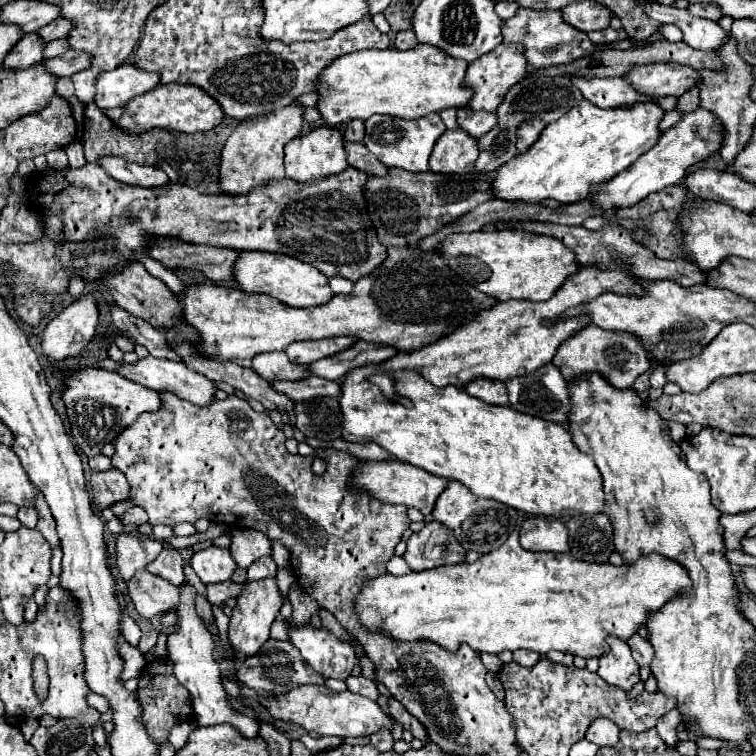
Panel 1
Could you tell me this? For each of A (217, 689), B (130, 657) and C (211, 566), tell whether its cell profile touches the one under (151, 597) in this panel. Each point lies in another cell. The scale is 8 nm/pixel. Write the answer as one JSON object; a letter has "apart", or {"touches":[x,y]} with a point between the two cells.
{"A":{"touches":[179,597]},"B":"apart","C":"apart"}

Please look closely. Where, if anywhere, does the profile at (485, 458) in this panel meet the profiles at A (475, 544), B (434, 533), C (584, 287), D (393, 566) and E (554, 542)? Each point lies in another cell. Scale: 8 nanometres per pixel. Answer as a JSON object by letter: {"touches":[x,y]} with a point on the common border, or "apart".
{"A":{"touches":[484,497]},"B":"apart","C":{"touches":[423,376]},"D":"apart","E":{"touches":[546,517]}}

